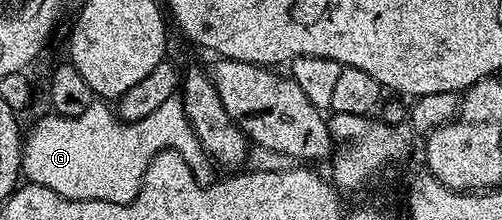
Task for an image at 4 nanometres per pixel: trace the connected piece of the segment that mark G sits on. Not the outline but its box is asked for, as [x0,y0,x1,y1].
[22,97,199,203]

